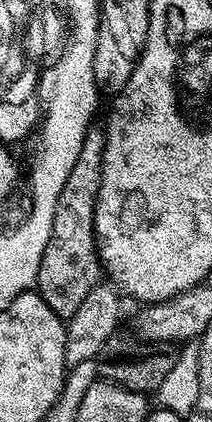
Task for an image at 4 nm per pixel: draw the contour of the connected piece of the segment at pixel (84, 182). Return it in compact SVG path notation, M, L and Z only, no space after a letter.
M92 125L87 128L77 162L69 169L69 177L65 177L61 197L57 197L53 233L49 233L49 245L45 245L35 278L35 287L45 305L49 305L49 309L53 309L53 313L64 321L71 319L73 313L81 309L81 301L85 301L89 289L93 289L101 279L99 250L95 247L95 202L101 185L101 165L107 136L97 127Z

